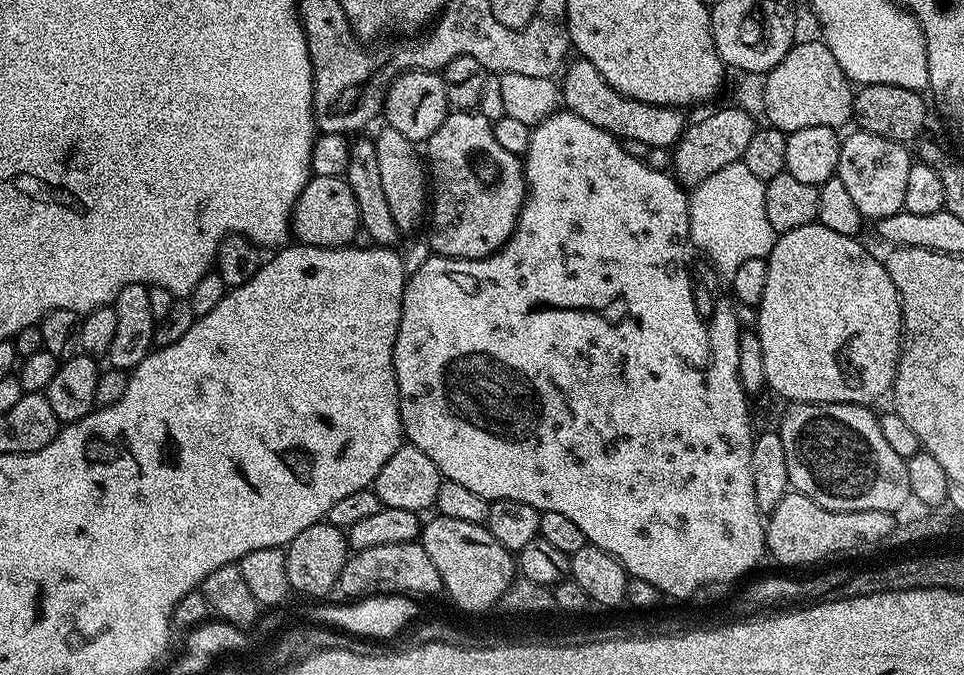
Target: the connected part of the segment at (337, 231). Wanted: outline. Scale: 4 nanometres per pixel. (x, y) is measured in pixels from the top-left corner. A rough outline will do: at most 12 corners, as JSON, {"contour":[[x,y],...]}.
{"contour":[[313,176],[290,232],[315,248],[346,248],[361,228],[344,176]]}

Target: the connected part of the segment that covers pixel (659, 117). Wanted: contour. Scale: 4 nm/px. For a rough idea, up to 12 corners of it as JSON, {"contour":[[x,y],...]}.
{"contour":[[589,60],[562,72],[562,104],[621,141],[668,150],[686,127],[679,107],[608,85]]}

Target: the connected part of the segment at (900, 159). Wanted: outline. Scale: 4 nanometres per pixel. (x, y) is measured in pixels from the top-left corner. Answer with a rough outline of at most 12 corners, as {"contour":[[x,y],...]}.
{"contour":[[841,139],[836,176],[869,221],[904,211],[914,163],[901,141]]}

